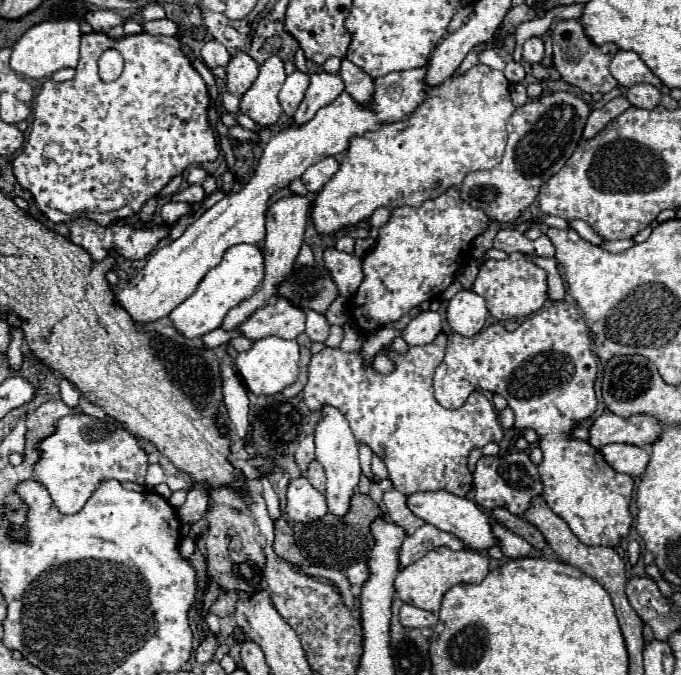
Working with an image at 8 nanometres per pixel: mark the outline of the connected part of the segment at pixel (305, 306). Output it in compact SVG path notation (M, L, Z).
M316 248L320 266L296 266L282 284L278 284L276 296L286 298L290 304L302 310L314 310L324 314L326 308L340 296L330 270L322 262L324 248Z

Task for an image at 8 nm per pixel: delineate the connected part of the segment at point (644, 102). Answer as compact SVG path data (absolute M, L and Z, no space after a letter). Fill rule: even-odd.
M634 84L632 88L628 88L626 98L628 98L628 102L632 106L646 108L646 110L656 108L660 104L660 100L662 100L660 92L654 86L650 86L650 84Z

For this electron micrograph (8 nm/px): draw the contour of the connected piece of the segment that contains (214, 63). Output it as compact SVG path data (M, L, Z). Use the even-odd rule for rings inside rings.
M210 40L210 42L206 42L204 48L202 48L202 60L204 60L204 64L206 64L210 70L214 70L214 68L218 68L218 66L226 66L228 60L230 60L230 54L228 54L228 50L226 50L220 42Z

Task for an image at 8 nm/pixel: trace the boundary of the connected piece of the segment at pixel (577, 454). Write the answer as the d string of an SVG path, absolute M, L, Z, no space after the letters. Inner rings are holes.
M554 302L550 308L540 310L532 318L524 320L514 332L506 332L500 322L490 324L478 334L466 338L456 332L446 332L448 346L446 356L434 372L434 396L444 408L460 408L466 398L476 390L488 390L504 396L508 406L514 412L514 428L516 430L534 430L538 434L538 444L542 448L542 464L538 466L542 478L542 498L546 504L570 526L570 530L584 544L600 544L600 546L618 546L624 540L632 526L630 500L634 490L634 480L628 474L616 472L604 456L590 448L588 442L572 438L572 430L588 420L596 412L596 356L592 352L592 342L588 336L588 326L580 312L568 302Z

